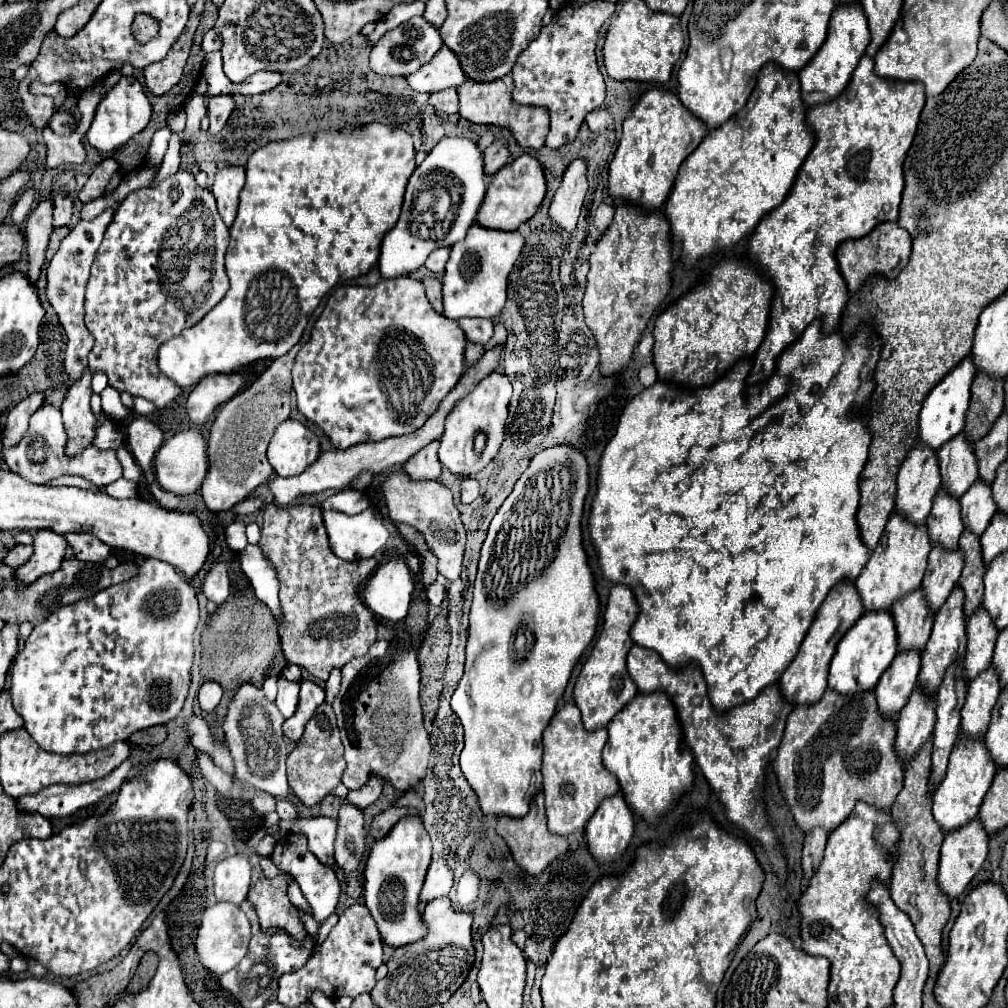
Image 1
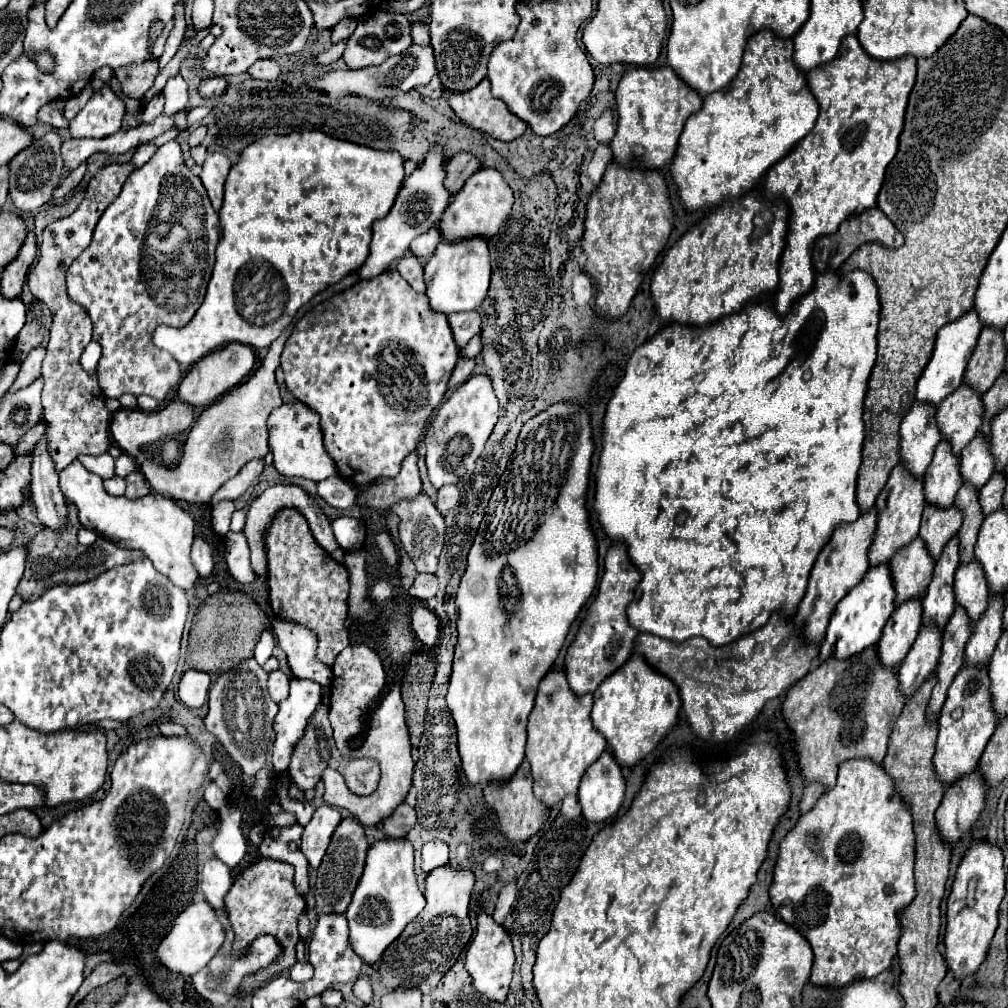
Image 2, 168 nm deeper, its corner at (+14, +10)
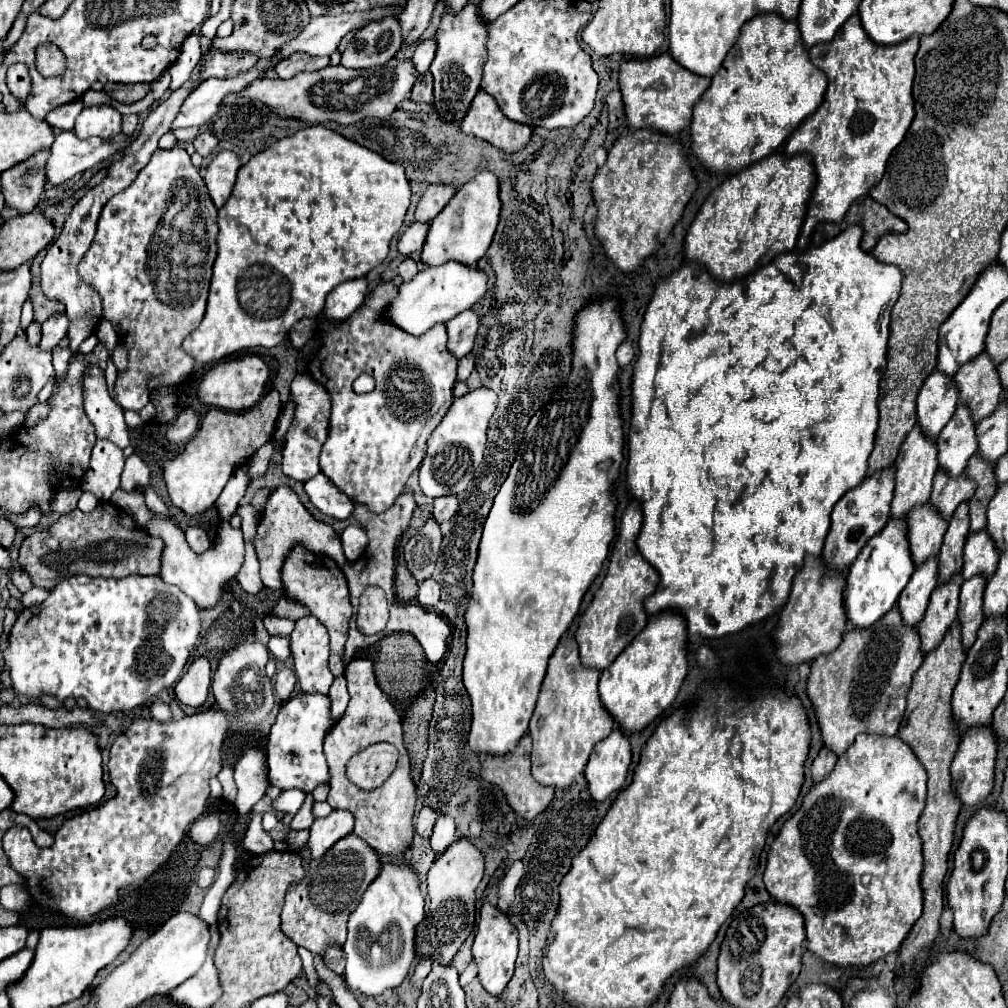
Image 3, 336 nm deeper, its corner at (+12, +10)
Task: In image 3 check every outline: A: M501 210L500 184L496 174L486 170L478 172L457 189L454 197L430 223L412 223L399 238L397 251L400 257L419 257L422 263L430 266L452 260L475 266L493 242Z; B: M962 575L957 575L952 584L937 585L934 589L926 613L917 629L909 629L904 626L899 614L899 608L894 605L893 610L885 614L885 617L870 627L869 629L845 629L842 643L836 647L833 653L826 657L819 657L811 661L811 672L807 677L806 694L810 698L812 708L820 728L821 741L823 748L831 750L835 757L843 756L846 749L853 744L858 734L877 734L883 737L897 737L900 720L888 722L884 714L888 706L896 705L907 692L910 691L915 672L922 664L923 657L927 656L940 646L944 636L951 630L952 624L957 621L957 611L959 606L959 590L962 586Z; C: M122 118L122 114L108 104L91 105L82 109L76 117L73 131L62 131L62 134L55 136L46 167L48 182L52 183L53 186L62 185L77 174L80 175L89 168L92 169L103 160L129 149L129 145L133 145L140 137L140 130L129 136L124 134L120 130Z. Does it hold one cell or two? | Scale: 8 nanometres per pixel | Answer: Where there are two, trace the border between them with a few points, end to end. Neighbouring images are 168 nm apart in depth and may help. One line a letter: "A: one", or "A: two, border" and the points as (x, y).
A: two, border (429, 223), (429, 229), (425, 235), (425, 241), (419, 256)
B: two, border (917, 629), (919, 652), (922, 657)
C: two, border (72, 131), (80, 138), (91, 136), (107, 138), (120, 132)

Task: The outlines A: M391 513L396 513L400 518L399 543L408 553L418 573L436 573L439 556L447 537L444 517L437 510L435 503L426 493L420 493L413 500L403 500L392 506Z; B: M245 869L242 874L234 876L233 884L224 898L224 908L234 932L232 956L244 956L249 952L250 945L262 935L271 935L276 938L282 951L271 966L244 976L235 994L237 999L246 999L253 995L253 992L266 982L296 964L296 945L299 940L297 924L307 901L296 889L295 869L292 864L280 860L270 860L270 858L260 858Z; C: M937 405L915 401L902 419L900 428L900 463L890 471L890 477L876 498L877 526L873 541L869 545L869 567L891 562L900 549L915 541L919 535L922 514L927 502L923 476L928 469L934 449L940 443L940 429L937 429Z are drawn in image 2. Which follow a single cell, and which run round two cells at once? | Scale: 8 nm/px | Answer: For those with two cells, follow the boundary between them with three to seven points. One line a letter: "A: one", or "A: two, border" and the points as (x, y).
A: one
B: one
C: two, border (900, 461), (914, 476), (922, 479)

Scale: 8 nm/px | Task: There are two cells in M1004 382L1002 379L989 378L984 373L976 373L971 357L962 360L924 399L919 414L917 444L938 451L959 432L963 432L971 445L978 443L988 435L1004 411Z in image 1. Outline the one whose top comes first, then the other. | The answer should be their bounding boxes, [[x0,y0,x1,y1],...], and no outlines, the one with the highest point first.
[[917,357,975,451],[963,373,1004,445]]

